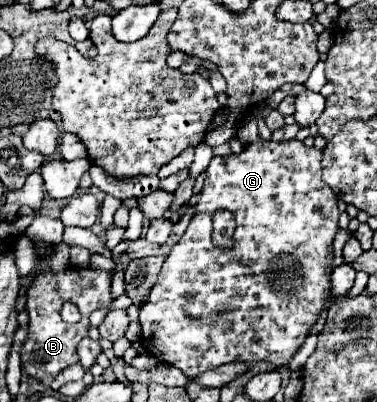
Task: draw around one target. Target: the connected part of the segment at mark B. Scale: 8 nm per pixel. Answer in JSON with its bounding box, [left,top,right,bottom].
[20,267,112,385]

